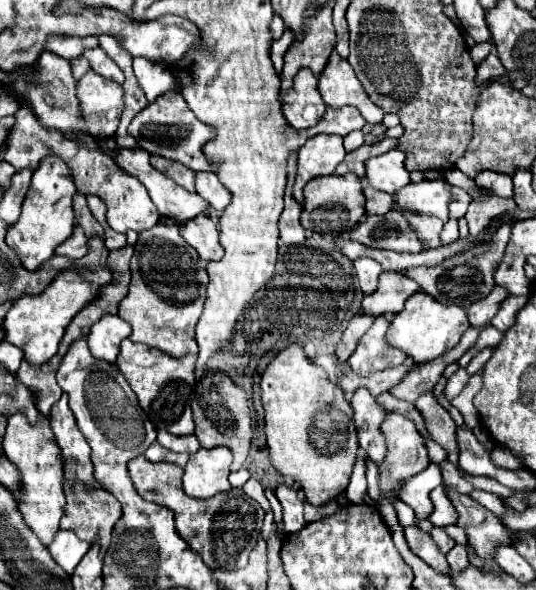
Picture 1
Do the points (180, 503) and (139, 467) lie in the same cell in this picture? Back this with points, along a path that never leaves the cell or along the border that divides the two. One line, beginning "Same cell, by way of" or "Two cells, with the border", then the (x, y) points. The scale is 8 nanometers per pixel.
Same cell, by way of (158, 483)

